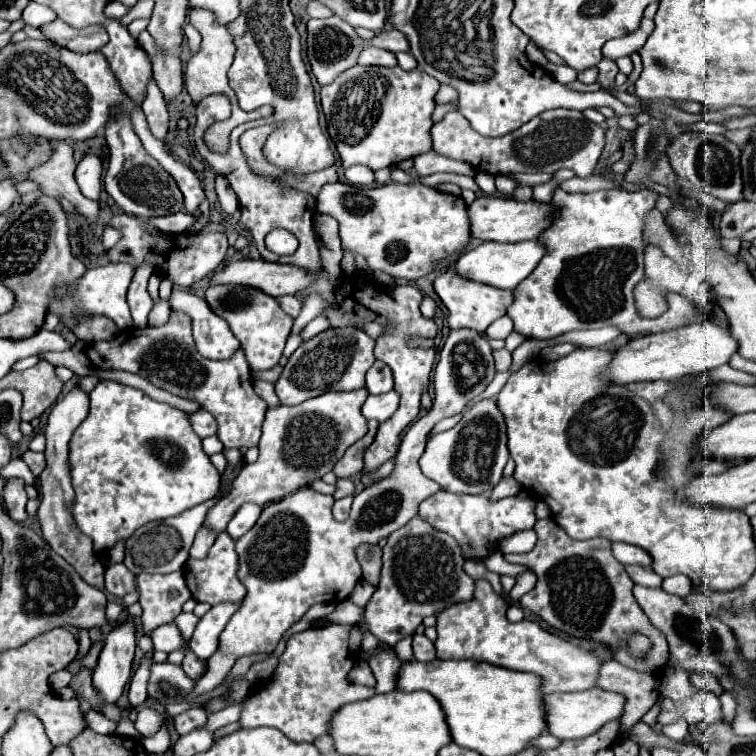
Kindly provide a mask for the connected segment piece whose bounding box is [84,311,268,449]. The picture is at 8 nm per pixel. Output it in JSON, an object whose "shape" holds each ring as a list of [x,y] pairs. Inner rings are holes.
{"shape":[[[172,311],[170,321],[162,327],[132,327],[116,335],[112,341],[90,343],[84,353],[96,369],[130,371],[148,379],[160,389],[196,401],[214,415],[218,423],[218,439],[224,443],[224,449],[258,445],[260,425],[268,405],[252,389],[252,375],[242,349],[238,349],[238,353],[226,361],[204,359],[194,345],[192,321],[186,313]]]}

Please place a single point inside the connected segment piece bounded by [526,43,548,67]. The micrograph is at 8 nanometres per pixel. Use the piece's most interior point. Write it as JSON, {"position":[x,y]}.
{"position":[536,56]}

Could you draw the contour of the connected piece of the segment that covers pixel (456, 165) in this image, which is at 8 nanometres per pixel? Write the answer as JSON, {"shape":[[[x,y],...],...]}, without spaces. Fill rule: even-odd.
{"shape":[[[428,151],[422,153],[418,157],[414,157],[414,169],[418,175],[432,175],[439,172],[454,172],[464,175],[474,175],[476,171],[468,165],[468,163],[460,161],[452,161],[447,157],[440,157],[436,151]]]}

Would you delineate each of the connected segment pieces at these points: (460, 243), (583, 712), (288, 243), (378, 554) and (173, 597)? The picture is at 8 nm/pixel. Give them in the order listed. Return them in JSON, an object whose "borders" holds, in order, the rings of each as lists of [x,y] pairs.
{"borders":[[[[328,183],[316,197],[318,213],[332,215],[340,223],[340,239],[342,239],[342,273],[354,273],[356,261],[354,255],[362,255],[372,271],[384,271],[390,277],[416,281],[428,273],[432,273],[432,265],[460,249],[464,249],[470,241],[470,221],[468,221],[468,205],[460,195],[442,193],[432,187],[424,187],[420,183],[400,185],[386,183],[380,187],[356,187],[348,183]]],[[[598,687],[588,691],[576,691],[576,693],[552,693],[546,697],[548,731],[552,731],[552,735],[558,739],[584,739],[596,733],[608,721],[620,719],[624,713],[624,705],[626,705],[624,695],[610,693]]],[[[284,229],[270,231],[266,235],[266,243],[272,243],[272,251],[278,255],[292,255],[298,249],[298,239]]],[[[368,543],[358,545],[356,547],[356,559],[362,567],[362,577],[368,583],[378,585],[380,569],[382,569],[382,549],[380,549],[380,545],[368,545]]],[[[182,571],[168,575],[140,573],[136,581],[140,605],[144,609],[142,623],[146,635],[150,635],[150,631],[154,631],[158,625],[174,621],[174,617],[182,611],[182,605],[192,597]]]]}

